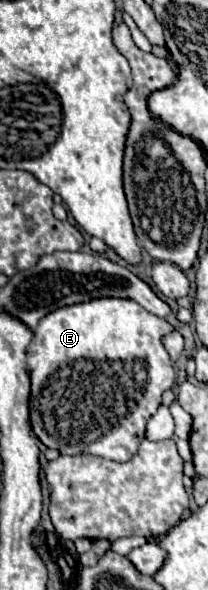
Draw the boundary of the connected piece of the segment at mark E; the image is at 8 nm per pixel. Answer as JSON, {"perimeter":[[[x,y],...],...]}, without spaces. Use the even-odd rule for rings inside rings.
{"perimeter":[[[96,298],[46,314],[34,330],[26,360],[32,380],[30,420],[40,442],[60,450],[60,454],[98,454],[118,462],[132,458],[144,438],[148,418],[162,404],[162,392],[176,382],[170,356],[162,344],[164,334],[172,330],[170,322],[124,298]]]}

